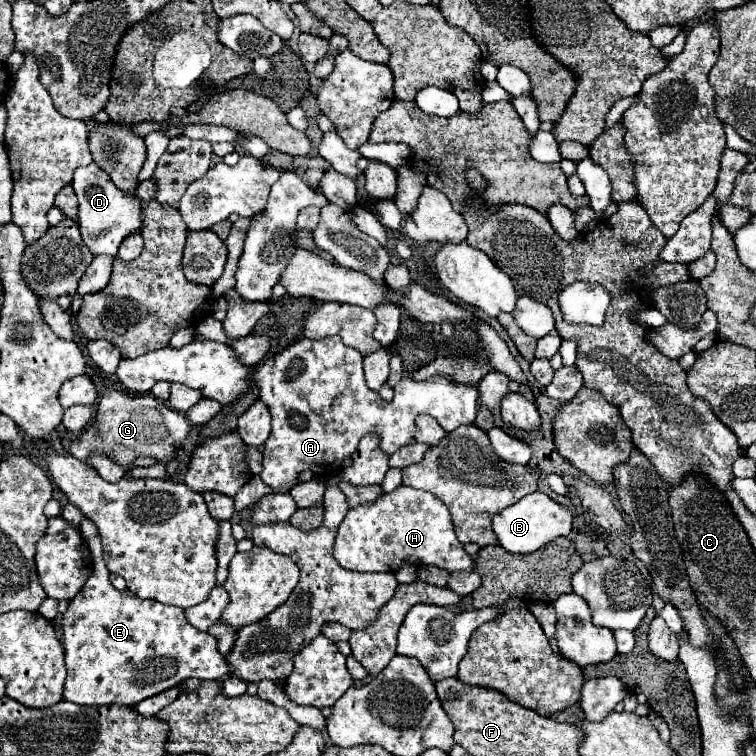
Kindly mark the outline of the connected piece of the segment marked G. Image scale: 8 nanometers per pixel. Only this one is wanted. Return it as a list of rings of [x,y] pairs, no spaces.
[[[105,390],[97,406],[95,422],[73,440],[69,452],[83,462],[87,462],[91,454],[101,454],[123,468],[131,468],[137,462],[137,458],[149,456],[155,458],[157,464],[163,464],[167,476],[171,478],[179,464],[177,448],[185,440],[189,430],[191,424],[183,412],[171,410],[151,394],[129,396],[119,390]]]

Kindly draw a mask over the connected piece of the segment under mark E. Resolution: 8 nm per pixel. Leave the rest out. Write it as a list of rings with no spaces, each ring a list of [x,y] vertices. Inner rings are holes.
[[[83,518],[81,534],[93,554],[93,574],[89,576],[87,584],[81,588],[79,596],[69,602],[67,612],[63,614],[63,646],[65,646],[65,662],[67,662],[67,680],[63,698],[83,706],[109,706],[109,704],[125,704],[135,706],[141,700],[155,696],[163,690],[169,690],[183,682],[185,678],[199,678],[199,680],[221,680],[229,674],[229,665],[221,652],[217,650],[217,640],[193,628],[183,608],[163,606],[155,600],[137,598],[133,592],[113,588],[109,580],[107,566],[103,562],[103,546],[97,526]]]

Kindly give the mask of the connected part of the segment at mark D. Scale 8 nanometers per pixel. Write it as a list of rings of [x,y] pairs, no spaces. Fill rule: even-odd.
[[[91,162],[89,166],[77,168],[71,184],[79,198],[79,228],[81,228],[83,242],[87,244],[87,248],[91,250],[93,256],[99,256],[99,254],[115,256],[123,238],[133,232],[139,232],[139,228],[141,228],[139,200],[123,194],[113,184],[109,174],[105,170],[101,170],[95,162]]]

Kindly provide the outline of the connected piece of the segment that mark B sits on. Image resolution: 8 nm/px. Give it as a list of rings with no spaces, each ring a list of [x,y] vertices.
[[[531,492],[523,496],[519,502],[507,506],[499,514],[493,516],[493,532],[497,536],[499,546],[503,546],[511,554],[529,554],[549,544],[557,536],[567,536],[571,532],[573,516],[567,508],[553,502],[543,492]]]

